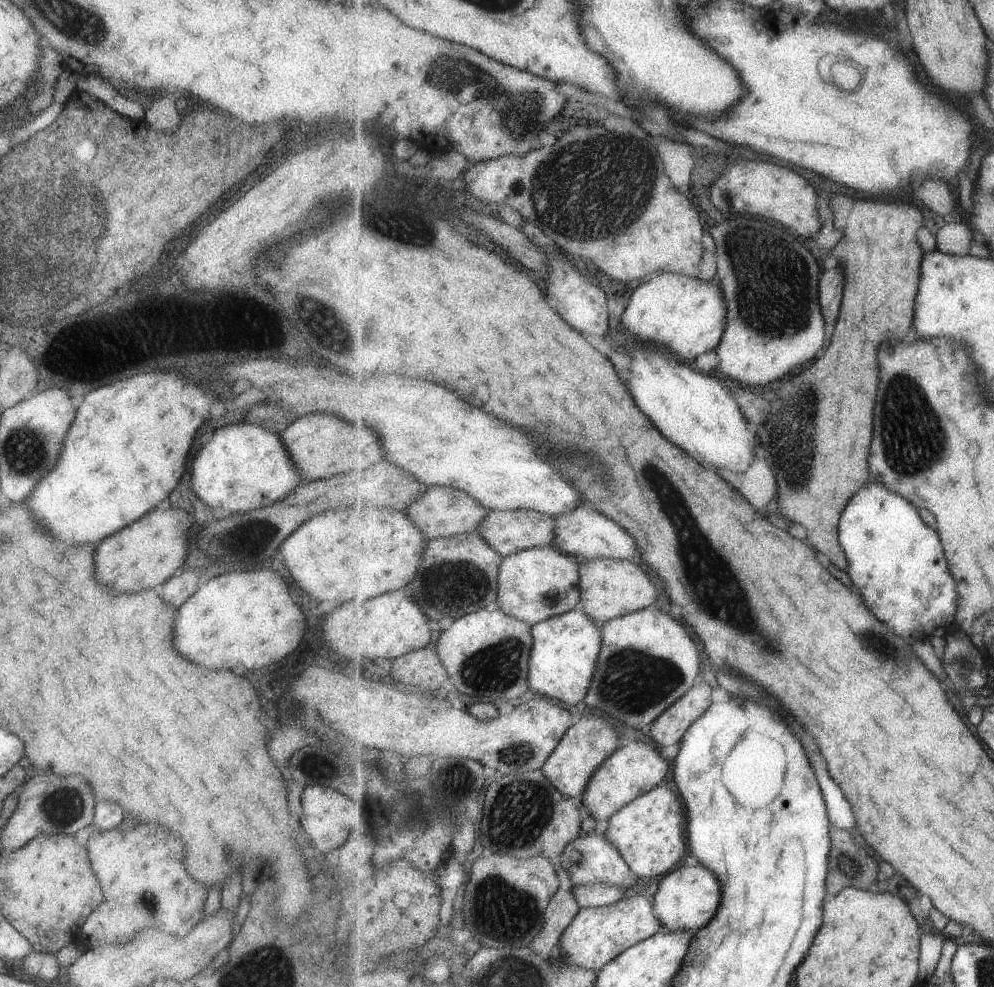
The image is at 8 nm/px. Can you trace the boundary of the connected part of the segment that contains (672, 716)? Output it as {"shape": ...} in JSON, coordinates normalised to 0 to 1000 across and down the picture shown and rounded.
{"shape":[[[699,695],[658,729],[651,741],[654,749],[664,758],[687,750],[693,737],[709,723],[715,711],[715,695]]]}

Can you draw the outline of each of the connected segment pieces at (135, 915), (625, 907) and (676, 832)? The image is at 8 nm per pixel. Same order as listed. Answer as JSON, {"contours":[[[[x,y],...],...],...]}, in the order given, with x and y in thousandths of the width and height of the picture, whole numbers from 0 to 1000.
{"contours":[[[[146,833],[128,841],[92,841],[88,867],[103,906],[103,913],[79,940],[88,963],[104,956],[128,956],[148,939],[186,948],[203,931],[209,900],[184,881],[184,855],[164,837]]],[[[642,906],[637,910],[627,909],[613,918],[586,920],[566,944],[559,958],[559,969],[564,969],[569,979],[605,983],[636,958],[668,942],[657,920],[657,914],[658,909],[651,910]]],[[[661,795],[617,826],[609,847],[623,859],[638,891],[657,890],[681,877],[691,863],[691,831],[686,806],[675,798]]]]}

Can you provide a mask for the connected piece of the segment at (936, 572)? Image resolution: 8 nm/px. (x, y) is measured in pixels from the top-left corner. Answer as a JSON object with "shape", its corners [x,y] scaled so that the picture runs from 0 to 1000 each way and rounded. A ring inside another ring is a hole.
{"shape":[[[874,485],[874,488],[858,503],[845,525],[844,547],[854,567],[852,579],[856,582],[860,594],[870,604],[870,610],[874,612],[875,617],[878,616],[882,626],[892,630],[898,640],[906,646],[915,650],[935,648],[941,644],[945,636],[950,637],[953,645],[959,638],[966,636],[961,626],[965,616],[963,589],[955,578],[949,549],[945,541],[929,527],[925,516],[916,507]]]}

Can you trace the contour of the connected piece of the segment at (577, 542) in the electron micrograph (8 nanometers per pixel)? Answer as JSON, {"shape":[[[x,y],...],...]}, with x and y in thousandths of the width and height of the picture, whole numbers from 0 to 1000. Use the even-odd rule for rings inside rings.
{"shape":[[[595,509],[587,510],[585,515],[580,515],[576,519],[558,523],[558,547],[556,547],[556,552],[584,568],[606,565],[639,567],[639,563],[643,559],[641,547],[631,537],[627,537],[621,529],[603,521],[597,515]]]}

